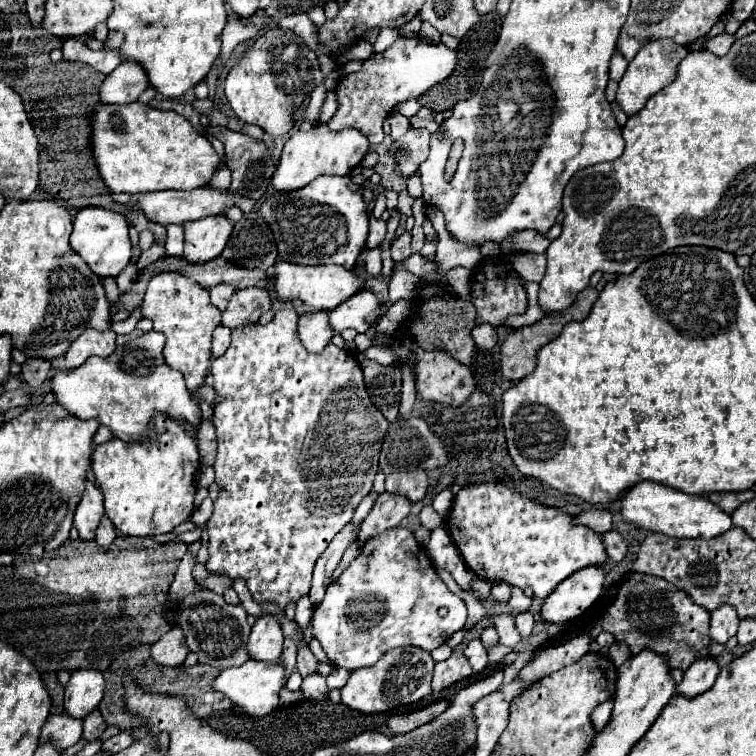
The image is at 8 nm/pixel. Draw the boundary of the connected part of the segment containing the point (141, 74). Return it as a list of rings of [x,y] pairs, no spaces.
[[[122,61],[110,75],[106,75],[100,87],[100,101],[124,105],[136,101],[144,89],[148,89],[148,81],[142,65],[136,61]]]

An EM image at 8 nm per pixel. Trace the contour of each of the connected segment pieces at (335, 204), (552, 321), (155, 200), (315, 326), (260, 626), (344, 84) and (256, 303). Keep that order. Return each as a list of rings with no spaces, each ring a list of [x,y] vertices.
[[[322,175],[298,191],[288,191],[288,193],[274,191],[260,205],[260,215],[264,217],[264,221],[270,225],[274,233],[274,241],[276,241],[280,257],[288,263],[300,263],[300,265],[334,263],[334,265],[344,265],[346,269],[352,269],[368,237],[368,207],[362,201],[360,185],[352,183],[350,177]]]
[[[586,287],[586,289],[578,295],[578,299],[574,301],[574,305],[570,305],[570,309],[564,309],[564,313],[546,313],[538,323],[534,323],[534,325],[530,325],[530,327],[514,329],[514,331],[506,337],[506,341],[502,343],[502,349],[500,349],[500,363],[502,363],[502,373],[504,373],[504,377],[506,377],[508,381],[516,383],[516,381],[520,381],[522,377],[526,377],[528,373],[532,373],[534,367],[536,367],[536,351],[538,351],[542,345],[554,341],[554,339],[558,337],[558,333],[562,331],[562,327],[568,325],[570,321],[582,321],[582,319],[586,319],[588,313],[590,313],[590,309],[592,309],[592,305],[594,305],[594,301],[596,301],[596,297],[598,297],[598,291],[596,291],[594,287]]]
[[[206,185],[202,189],[192,189],[192,191],[174,191],[174,189],[168,189],[168,191],[144,193],[144,195],[138,195],[136,201],[142,207],[144,215],[150,221],[156,221],[160,225],[204,219],[204,217],[210,217],[210,215],[218,215],[218,213],[222,213],[228,207],[238,207],[244,213],[250,213],[254,209],[254,205],[256,205],[256,201],[250,201],[248,197],[240,197],[238,193],[232,193],[230,189],[228,191],[220,191],[220,189],[214,189],[210,185]]]
[[[312,311],[312,313],[300,315],[296,333],[298,333],[304,349],[312,351],[312,353],[322,351],[334,335],[334,331],[328,325],[328,313],[326,311]]]
[[[274,615],[258,617],[252,627],[250,641],[248,641],[250,657],[258,659],[258,661],[274,663],[282,655],[282,643],[284,643],[284,635],[282,635],[278,617],[274,617]]]
[[[398,37],[386,51],[362,61],[360,71],[342,77],[336,85],[338,109],[328,127],[340,131],[344,127],[360,129],[372,145],[382,143],[384,119],[404,101],[418,99],[432,85],[446,79],[456,67],[456,53],[444,43],[428,43],[422,37]]]
[[[248,287],[242,291],[236,291],[222,313],[222,325],[230,329],[246,327],[246,325],[256,325],[260,315],[268,311],[272,305],[272,299],[266,289],[258,287]]]

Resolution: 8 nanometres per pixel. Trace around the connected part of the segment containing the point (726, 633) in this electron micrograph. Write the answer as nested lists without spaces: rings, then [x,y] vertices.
[[[720,605],[718,609],[710,611],[710,637],[716,643],[726,643],[738,631],[738,615],[734,613],[732,605]]]

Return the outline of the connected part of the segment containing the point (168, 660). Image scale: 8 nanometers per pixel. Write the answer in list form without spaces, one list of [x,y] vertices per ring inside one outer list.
[[[172,627],[166,635],[162,635],[156,643],[152,643],[152,657],[160,665],[182,665],[190,651],[184,643],[184,633],[178,627]]]

